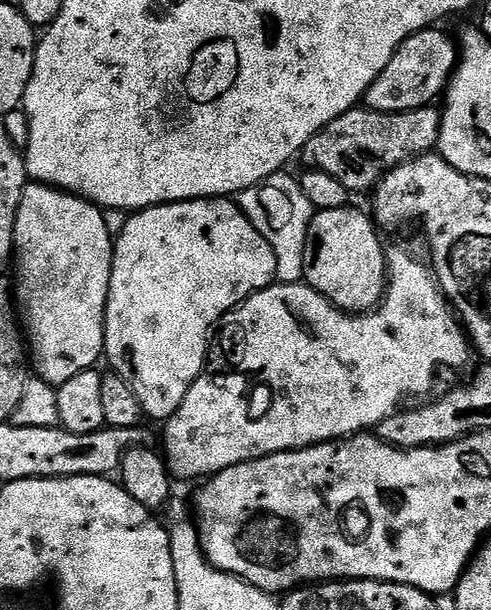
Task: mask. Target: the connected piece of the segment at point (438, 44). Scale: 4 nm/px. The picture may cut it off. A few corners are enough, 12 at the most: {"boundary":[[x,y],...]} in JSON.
{"boundary":[[438,27],[410,36],[369,86],[366,107],[436,103],[461,59]]}

